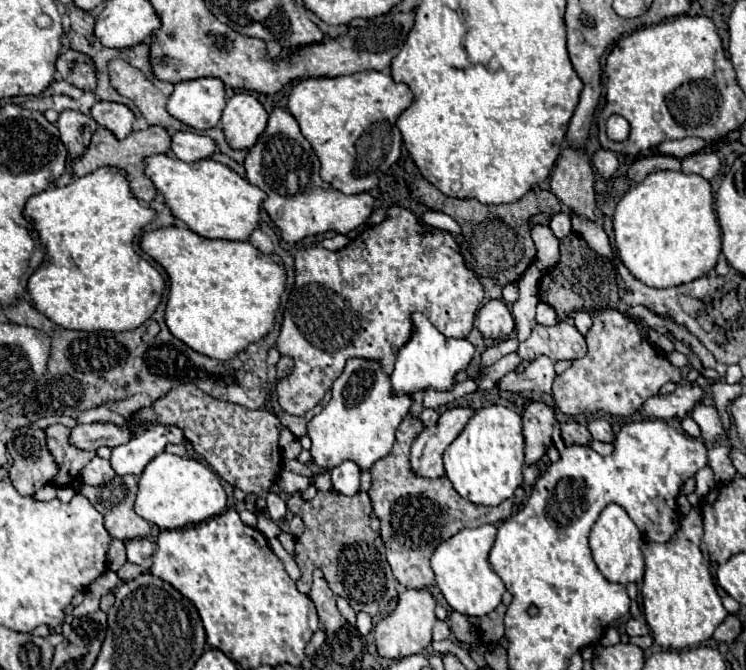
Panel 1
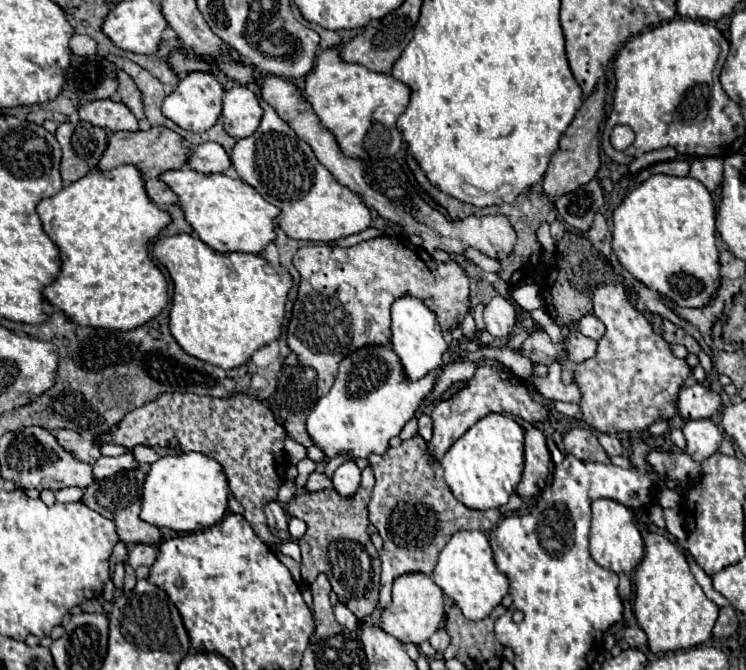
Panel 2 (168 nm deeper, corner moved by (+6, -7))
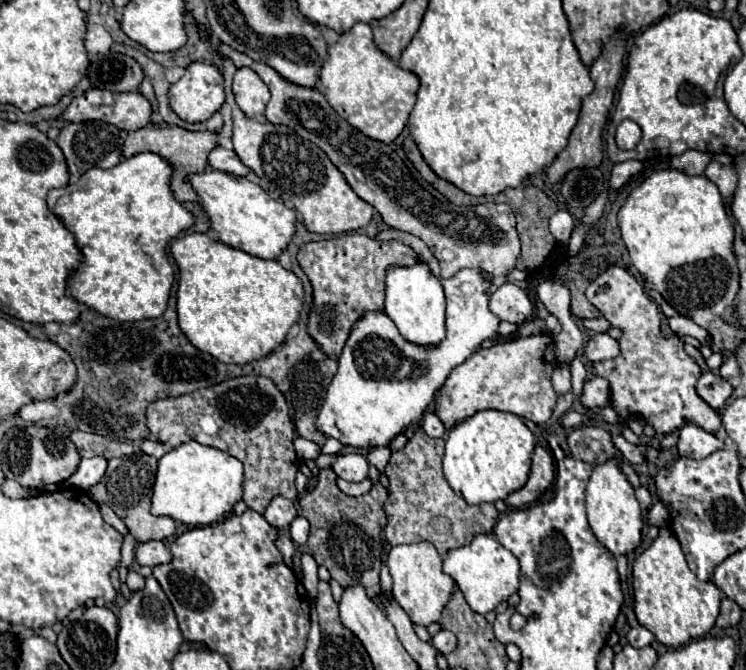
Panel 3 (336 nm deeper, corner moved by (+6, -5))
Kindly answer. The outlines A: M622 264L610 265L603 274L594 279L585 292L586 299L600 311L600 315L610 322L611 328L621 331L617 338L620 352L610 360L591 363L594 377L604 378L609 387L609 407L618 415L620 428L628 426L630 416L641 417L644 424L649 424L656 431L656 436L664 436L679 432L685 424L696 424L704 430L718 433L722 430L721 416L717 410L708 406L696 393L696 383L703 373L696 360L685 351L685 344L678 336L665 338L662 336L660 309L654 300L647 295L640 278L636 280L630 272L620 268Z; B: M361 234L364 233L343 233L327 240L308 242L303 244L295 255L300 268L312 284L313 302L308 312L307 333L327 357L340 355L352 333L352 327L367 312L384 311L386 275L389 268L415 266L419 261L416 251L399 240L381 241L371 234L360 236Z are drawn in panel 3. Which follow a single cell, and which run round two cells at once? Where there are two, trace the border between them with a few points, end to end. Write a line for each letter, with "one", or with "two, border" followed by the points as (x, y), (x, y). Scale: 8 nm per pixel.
A: one
B: one

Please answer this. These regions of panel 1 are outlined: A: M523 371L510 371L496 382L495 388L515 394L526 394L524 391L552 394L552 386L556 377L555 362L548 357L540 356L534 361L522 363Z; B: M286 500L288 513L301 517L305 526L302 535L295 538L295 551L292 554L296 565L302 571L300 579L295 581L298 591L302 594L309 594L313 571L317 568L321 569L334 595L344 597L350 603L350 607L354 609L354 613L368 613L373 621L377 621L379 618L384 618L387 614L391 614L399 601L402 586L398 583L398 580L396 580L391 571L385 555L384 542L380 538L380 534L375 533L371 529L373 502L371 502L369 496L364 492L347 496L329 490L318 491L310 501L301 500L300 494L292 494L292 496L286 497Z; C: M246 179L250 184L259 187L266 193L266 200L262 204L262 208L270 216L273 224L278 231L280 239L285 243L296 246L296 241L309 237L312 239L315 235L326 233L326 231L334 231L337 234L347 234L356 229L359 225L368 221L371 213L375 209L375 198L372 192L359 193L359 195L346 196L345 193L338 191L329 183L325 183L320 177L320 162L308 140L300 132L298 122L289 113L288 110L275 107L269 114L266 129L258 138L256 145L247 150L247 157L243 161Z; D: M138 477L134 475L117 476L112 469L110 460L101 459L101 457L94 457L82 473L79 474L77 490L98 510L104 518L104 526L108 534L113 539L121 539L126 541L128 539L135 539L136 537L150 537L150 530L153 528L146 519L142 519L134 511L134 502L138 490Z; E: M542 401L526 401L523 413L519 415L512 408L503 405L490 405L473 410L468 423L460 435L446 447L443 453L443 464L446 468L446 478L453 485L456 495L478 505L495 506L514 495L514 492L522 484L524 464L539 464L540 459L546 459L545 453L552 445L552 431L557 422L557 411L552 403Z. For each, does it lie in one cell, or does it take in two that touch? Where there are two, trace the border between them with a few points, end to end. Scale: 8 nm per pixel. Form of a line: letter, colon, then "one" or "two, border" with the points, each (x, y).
A: one
B: one
C: one
D: two, border (117, 476), (97, 486), (80, 484)
E: two, border (521, 415), (523, 439), (525, 462)

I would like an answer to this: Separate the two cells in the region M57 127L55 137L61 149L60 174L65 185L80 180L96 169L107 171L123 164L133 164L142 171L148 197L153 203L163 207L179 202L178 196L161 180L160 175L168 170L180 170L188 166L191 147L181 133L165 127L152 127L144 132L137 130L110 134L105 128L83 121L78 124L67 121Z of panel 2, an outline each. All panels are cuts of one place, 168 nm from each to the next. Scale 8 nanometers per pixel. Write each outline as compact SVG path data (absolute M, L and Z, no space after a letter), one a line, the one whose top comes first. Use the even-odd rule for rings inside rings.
M64 122L57 126L56 140L60 144L60 174L65 185L99 169L98 163L108 147L109 131L89 122Z
M152 127L150 130L136 132L114 132L109 135L108 147L98 163L101 171L119 168L123 164L133 164L143 173L148 197L158 206L176 204L178 196L161 180L160 175L168 170L180 170L188 166L191 147L181 133L165 127Z

